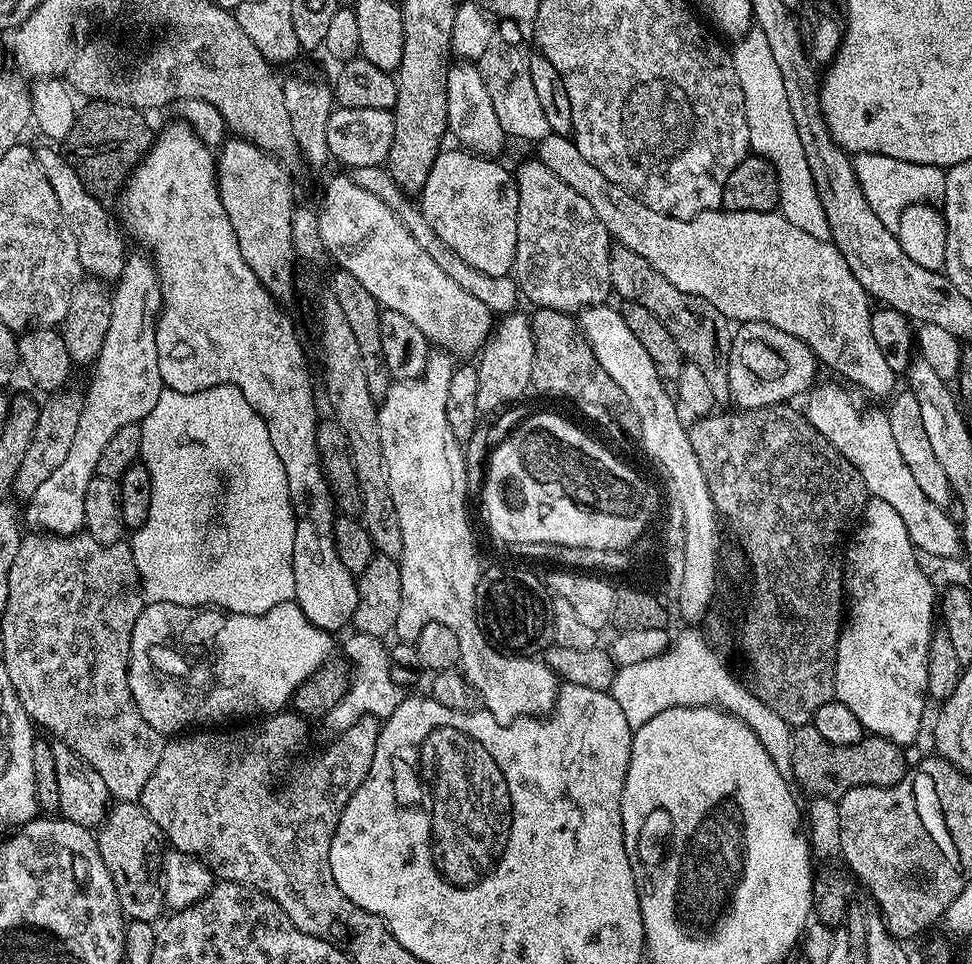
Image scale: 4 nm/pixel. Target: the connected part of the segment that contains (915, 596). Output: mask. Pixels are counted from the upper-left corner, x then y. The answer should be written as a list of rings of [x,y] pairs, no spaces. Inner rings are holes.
[[[872,498],[864,505],[864,514],[858,521],[858,527],[851,537],[846,548],[846,567],[844,569],[844,579],[846,581],[846,623],[841,627],[838,638],[838,650],[836,651],[836,695],[835,699],[840,700],[846,706],[850,706],[850,714],[858,718],[858,722],[864,727],[865,733],[873,736],[881,736],[890,742],[901,746],[909,746],[916,740],[916,735],[920,732],[920,723],[924,720],[924,700],[928,696],[927,690],[927,654],[930,650],[934,627],[932,623],[938,620],[938,592],[932,589],[932,584],[928,581],[926,573],[920,569],[920,564],[916,561],[918,550],[910,542],[910,534],[906,534],[906,526],[902,523],[893,508],[886,502]]]

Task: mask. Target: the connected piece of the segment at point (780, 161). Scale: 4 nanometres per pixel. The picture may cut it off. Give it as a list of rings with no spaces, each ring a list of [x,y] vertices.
[[[753,26],[735,41],[736,48],[731,49],[734,62],[734,74],[742,86],[746,122],[750,130],[749,149],[755,155],[769,160],[778,174],[779,202],[778,210],[795,227],[815,236],[830,237],[829,222],[822,200],[814,186],[802,142],[798,142],[798,130],[794,126],[794,114],[790,114],[790,102],[786,102],[786,90],[782,86],[782,74],[774,63],[774,54],[770,54],[770,45],[766,34],[760,27]]]

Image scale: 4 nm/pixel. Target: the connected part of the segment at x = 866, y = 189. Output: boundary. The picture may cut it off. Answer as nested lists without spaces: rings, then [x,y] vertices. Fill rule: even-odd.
[[[859,153],[853,159],[852,165],[858,174],[858,182],[862,186],[862,194],[866,196],[866,202],[874,214],[878,214],[878,222],[886,226],[886,230],[895,232],[902,214],[911,204],[923,204],[925,202],[936,202],[944,195],[944,174],[945,169],[926,166],[925,164],[915,164],[914,162],[902,162],[898,158],[886,158],[886,154],[866,154]]]

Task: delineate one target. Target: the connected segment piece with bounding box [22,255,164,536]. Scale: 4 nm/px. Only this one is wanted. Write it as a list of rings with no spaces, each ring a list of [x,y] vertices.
[[[129,255],[114,287],[110,330],[106,330],[106,342],[102,342],[102,350],[94,365],[96,373],[84,392],[84,405],[74,442],[70,442],[70,451],[58,470],[54,470],[54,474],[50,474],[50,478],[34,490],[22,512],[23,523],[40,534],[74,536],[83,529],[86,486],[90,486],[96,475],[102,450],[106,450],[110,438],[114,438],[122,426],[139,424],[144,420],[146,414],[154,410],[154,402],[158,402],[158,394],[164,388],[158,370],[156,345],[160,306],[160,280],[156,276],[156,265],[147,255]]]

